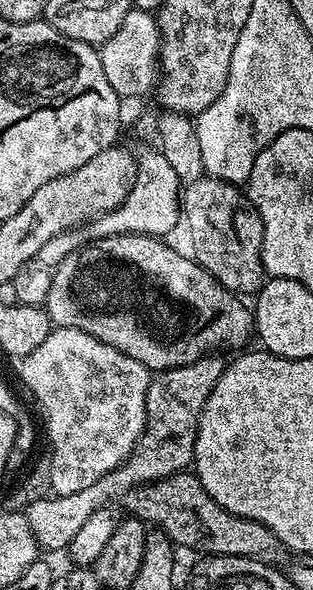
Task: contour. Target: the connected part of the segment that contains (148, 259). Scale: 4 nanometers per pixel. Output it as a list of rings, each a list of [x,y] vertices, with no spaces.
[[[119,233],[115,234],[113,237],[99,239],[98,241],[92,242],[89,245],[83,246],[79,250],[75,250],[73,254],[67,255],[66,258],[63,259],[63,261],[59,263],[56,268],[54,268],[53,278],[51,279],[51,289],[49,290],[49,292],[47,292],[47,297],[43,304],[45,312],[49,314],[50,322],[52,322],[52,324],[58,329],[74,329],[75,331],[87,331],[87,335],[95,335],[95,339],[99,339],[100,341],[102,341],[103,343],[107,343],[108,345],[115,346],[115,348],[117,348],[119,351],[123,351],[123,355],[131,355],[131,359],[135,359],[139,363],[143,363],[150,371],[160,371],[163,369],[174,369],[175,367],[183,367],[187,363],[195,363],[197,360],[200,359],[200,357],[208,357],[210,355],[216,354],[218,351],[225,351],[221,349],[238,348],[237,350],[240,350],[242,347],[245,347],[240,347],[240,345],[247,344],[249,341],[249,337],[251,341],[251,338],[254,336],[255,333],[254,310],[250,308],[250,306],[248,309],[248,307],[245,306],[243,302],[241,302],[244,300],[242,300],[242,298],[238,296],[238,294],[233,293],[230,289],[225,289],[224,287],[222,287],[221,284],[217,282],[217,280],[213,278],[212,275],[210,275],[210,273],[208,273],[208,271],[206,271],[205,268],[196,261],[196,259],[190,256],[188,252],[185,252],[186,254],[180,253],[179,250],[172,249],[171,246],[164,245],[164,243],[166,242],[160,237],[145,236],[143,234],[137,233]]]

